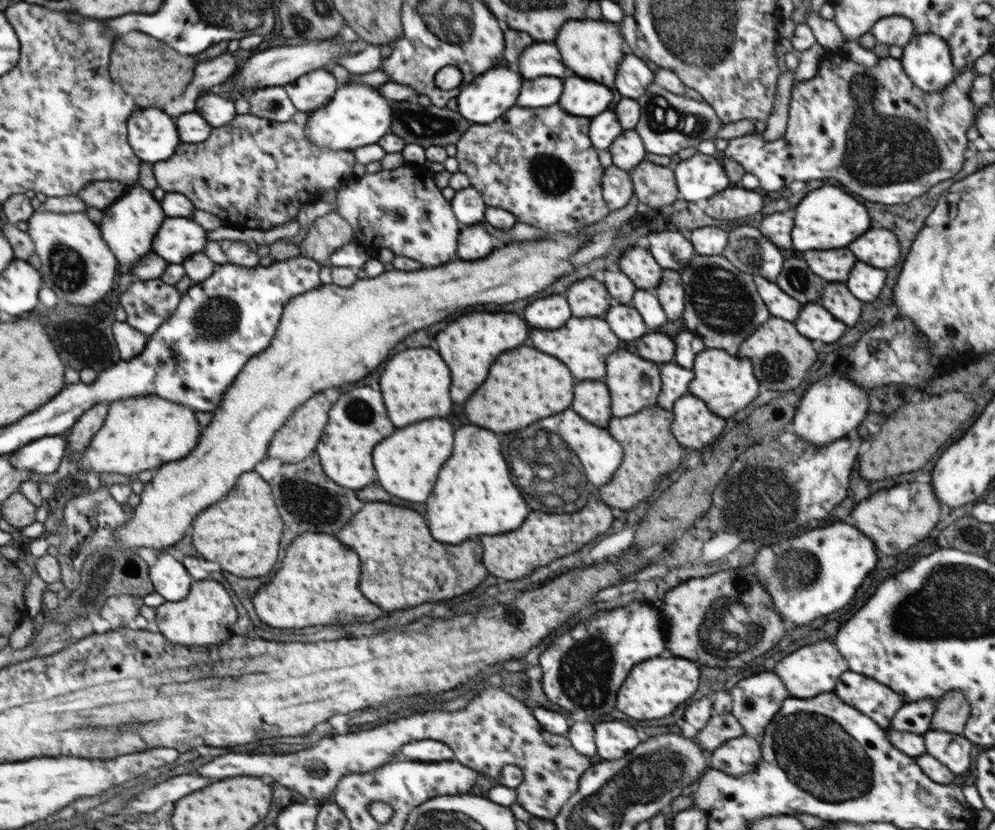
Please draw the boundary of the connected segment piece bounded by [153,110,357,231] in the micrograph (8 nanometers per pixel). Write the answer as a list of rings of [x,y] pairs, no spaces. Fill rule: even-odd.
[[[296,111],[296,114],[288,122],[276,122],[272,119],[260,118],[253,114],[237,114],[232,122],[224,126],[213,127],[210,137],[202,143],[181,143],[168,161],[160,161],[154,163],[154,177],[157,180],[157,186],[160,186],[165,192],[178,192],[187,196],[192,202],[195,209],[204,210],[205,212],[215,214],[220,220],[225,223],[239,228],[252,228],[258,230],[270,230],[278,225],[283,225],[289,220],[297,218],[298,212],[304,205],[312,204],[319,199],[319,195],[331,188],[338,189],[347,180],[352,178],[353,168],[356,164],[356,156],[352,151],[330,151],[328,149],[320,149],[316,144],[312,143],[307,136],[307,120],[309,113]]]

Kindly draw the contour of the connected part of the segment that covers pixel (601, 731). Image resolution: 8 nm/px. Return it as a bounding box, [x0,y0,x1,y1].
[594,722,638,760]

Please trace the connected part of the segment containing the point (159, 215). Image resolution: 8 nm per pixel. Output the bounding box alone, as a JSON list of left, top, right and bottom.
[100,183,165,273]

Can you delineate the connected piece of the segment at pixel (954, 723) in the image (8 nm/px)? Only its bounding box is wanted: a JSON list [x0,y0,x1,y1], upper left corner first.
[930,690,970,735]

